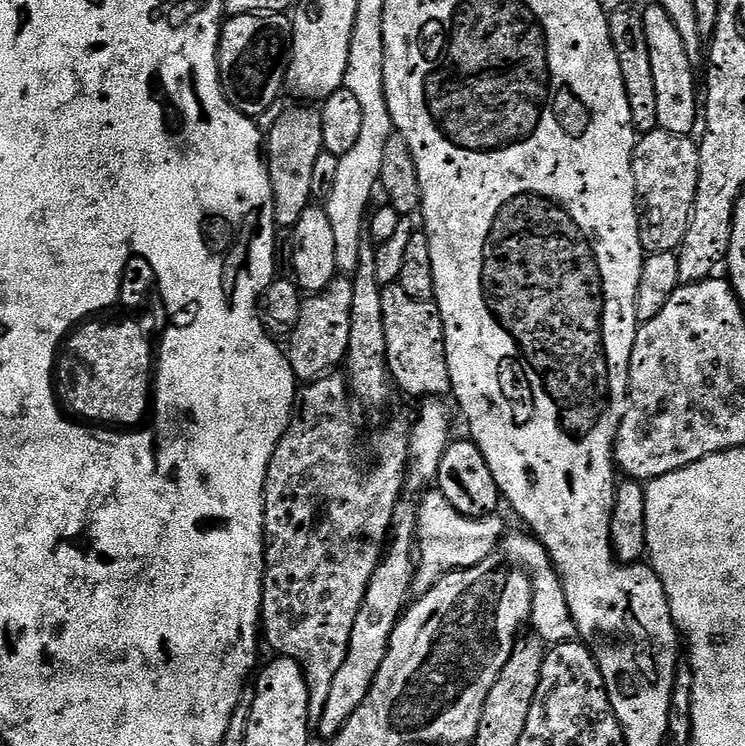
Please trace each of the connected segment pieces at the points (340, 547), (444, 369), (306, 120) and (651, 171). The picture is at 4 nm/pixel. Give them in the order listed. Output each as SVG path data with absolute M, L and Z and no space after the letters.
M329 374L321 380L305 383L297 391L296 404L292 408L292 420L288 424L282 442L274 450L274 458L270 458L270 466L266 474L264 487L264 601L260 607L262 617L262 636L273 648L276 656L285 656L304 671L308 683L308 719L319 722L322 712L326 710L326 702L330 699L330 689L338 670L342 670L342 662L346 662L346 650L350 646L350 630L354 630L354 618L358 618L358 610L366 598L366 590L374 578L374 570L384 556L385 547L390 539L392 523L396 518L396 510L402 503L400 495L406 492L408 483L408 451L412 438L409 425L400 420L392 420L381 432L372 436L369 444L360 441L360 428L356 425L356 416L352 413L353 397L350 385L343 375Z
M399 282L389 284L382 294L382 318L386 322L386 358L388 359L388 375L391 383L396 384L404 392L419 398L444 398L452 391L450 382L450 366L446 362L446 342L444 341L444 323L440 310L431 300L410 298L406 290L402 290Z
M312 106L292 108L284 112L266 132L266 159L268 173L274 194L276 222L281 229L290 230L302 218L302 214L313 203L314 197L310 186L314 175L314 162L318 154L324 151L322 142L322 118Z
M663 130L645 132L637 139L636 153L632 159L636 194L642 205L640 241L645 253L676 252L686 238L686 230L692 221L692 211L698 190L700 173L700 145L692 136L679 136Z

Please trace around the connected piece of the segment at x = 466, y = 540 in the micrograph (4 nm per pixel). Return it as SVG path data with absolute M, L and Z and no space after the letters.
M439 490L425 491L423 496L424 502L419 503L417 513L418 567L415 587L427 590L433 588L450 572L485 563L495 548L497 551L506 529L496 514L486 516L482 520L458 514L458 510L454 510L454 506L446 502Z

